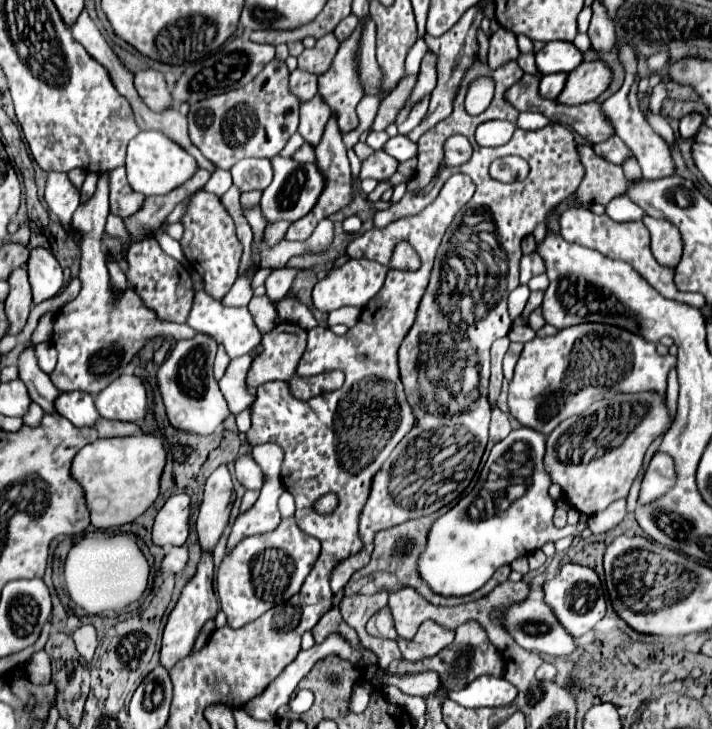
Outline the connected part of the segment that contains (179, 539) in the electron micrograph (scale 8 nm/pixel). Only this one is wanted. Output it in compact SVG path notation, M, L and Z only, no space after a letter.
M175 494L155 516L153 544L155 546L183 546L189 536L189 496Z

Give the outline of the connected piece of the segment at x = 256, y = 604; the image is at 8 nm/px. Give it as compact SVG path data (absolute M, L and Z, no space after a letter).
M295 518L281 520L273 532L243 538L235 550L225 556L217 570L217 594L221 600L221 610L227 616L227 624L231 628L241 628L281 604L281 600L297 594L313 562L317 560L319 550L319 540L301 532Z

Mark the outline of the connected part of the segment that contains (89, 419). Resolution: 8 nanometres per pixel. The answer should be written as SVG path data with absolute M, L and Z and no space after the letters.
M61 392L55 402L55 412L65 416L75 426L95 426L99 414L93 406L93 398L85 392Z

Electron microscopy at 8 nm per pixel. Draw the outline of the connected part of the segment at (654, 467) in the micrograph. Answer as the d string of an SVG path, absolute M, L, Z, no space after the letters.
M657 452L645 472L641 492L639 492L639 502L645 504L645 502L665 494L665 490L669 490L669 486L673 486L673 474L675 474L673 458L665 452Z

